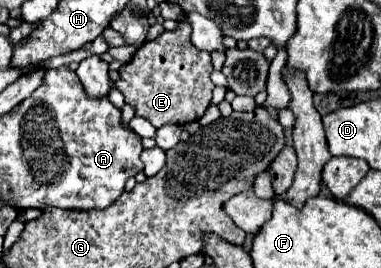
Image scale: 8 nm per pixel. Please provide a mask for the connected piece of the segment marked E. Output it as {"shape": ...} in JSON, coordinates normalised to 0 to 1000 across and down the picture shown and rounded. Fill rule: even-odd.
{"shape":[[[465,71],[465,101],[454,116],[428,116],[412,146],[375,160],[354,213],[318,243],[312,295],[297,310],[328,362],[328,384],[354,407],[360,437],[386,444],[402,474],[428,466],[486,466],[533,437],[538,407],[554,392],[554,347],[564,317],[549,280],[554,205],[507,175],[501,160],[501,101],[496,71]]]}

